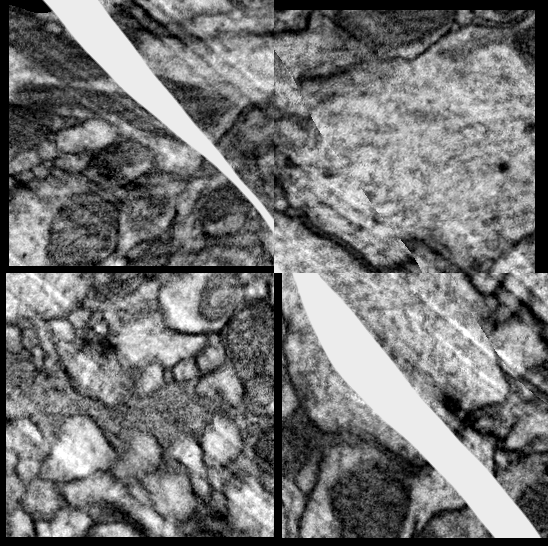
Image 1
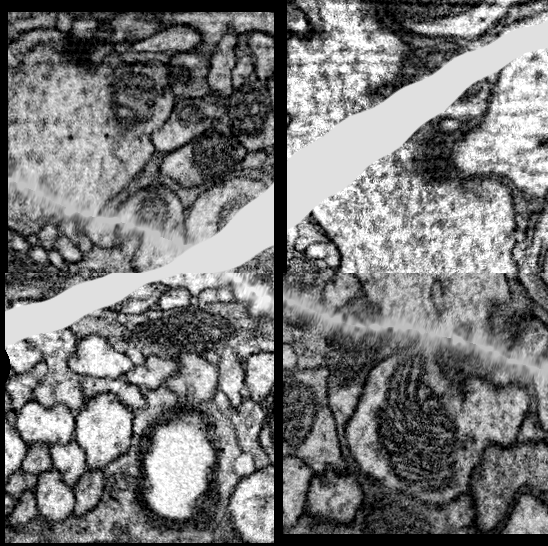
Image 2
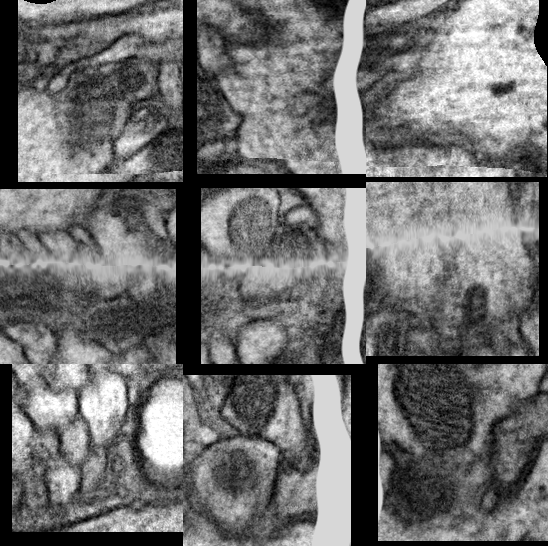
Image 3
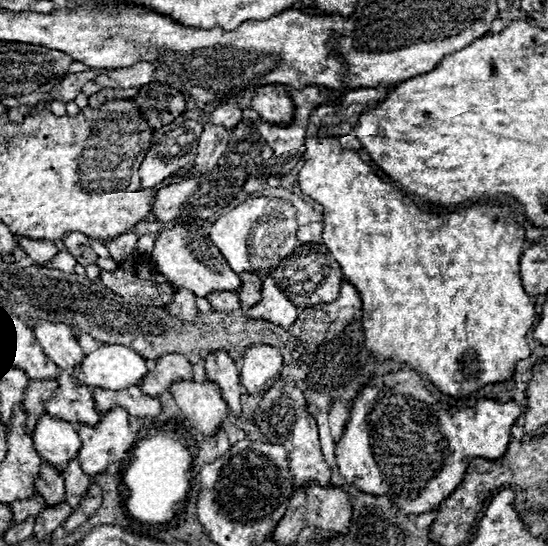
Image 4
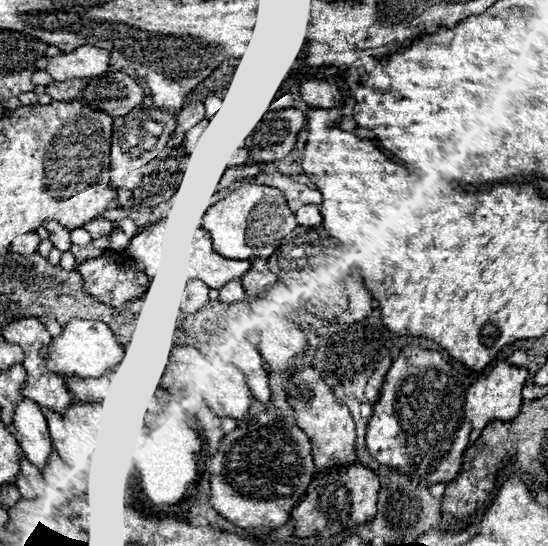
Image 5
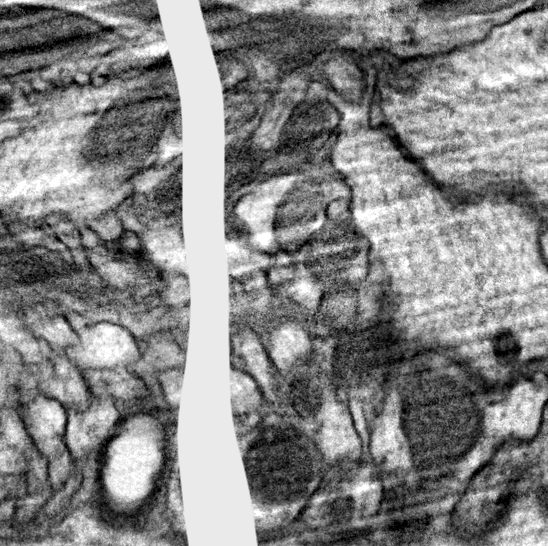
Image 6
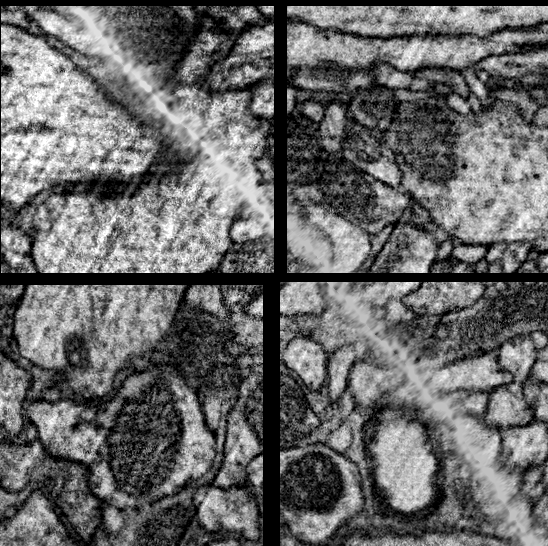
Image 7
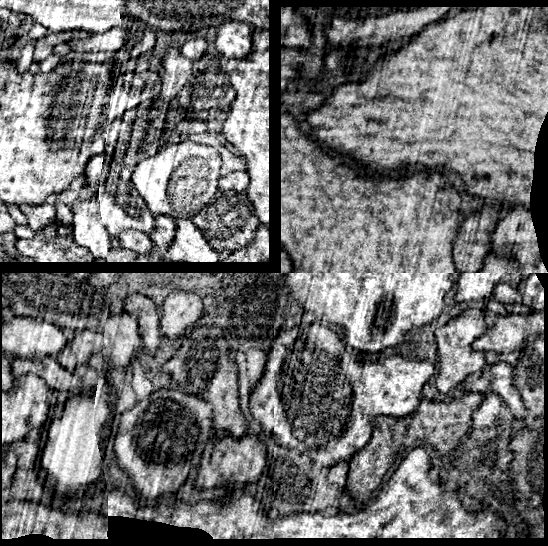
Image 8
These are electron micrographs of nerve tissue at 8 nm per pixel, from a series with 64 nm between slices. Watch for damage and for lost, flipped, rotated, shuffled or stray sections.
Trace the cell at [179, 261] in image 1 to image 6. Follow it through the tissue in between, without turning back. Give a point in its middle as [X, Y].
[277, 162]

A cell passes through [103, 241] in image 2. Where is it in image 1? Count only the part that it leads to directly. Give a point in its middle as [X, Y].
[81, 318]

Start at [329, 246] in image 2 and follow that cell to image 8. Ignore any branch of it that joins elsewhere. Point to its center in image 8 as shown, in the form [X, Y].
[237, 181]

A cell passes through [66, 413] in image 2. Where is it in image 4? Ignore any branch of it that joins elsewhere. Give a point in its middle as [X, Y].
[57, 441]

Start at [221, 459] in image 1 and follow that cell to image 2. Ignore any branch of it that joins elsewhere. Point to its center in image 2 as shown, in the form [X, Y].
[263, 370]

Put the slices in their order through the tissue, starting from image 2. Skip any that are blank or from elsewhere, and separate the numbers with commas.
2, 3, 7, 8, 4, 6, 5, 1

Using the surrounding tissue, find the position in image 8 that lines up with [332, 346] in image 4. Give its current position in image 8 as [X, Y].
[253, 301]

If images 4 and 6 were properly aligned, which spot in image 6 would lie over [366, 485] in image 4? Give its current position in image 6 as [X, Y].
[397, 459]

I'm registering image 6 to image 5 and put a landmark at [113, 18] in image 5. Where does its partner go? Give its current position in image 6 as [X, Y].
[216, 0]

